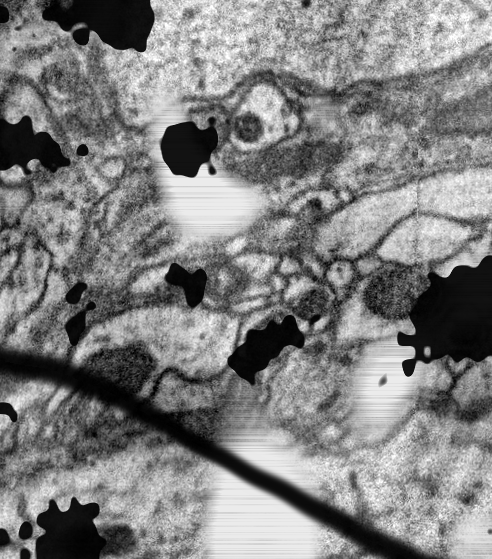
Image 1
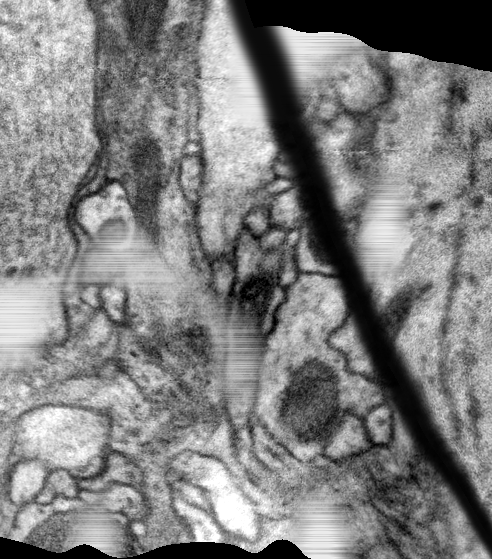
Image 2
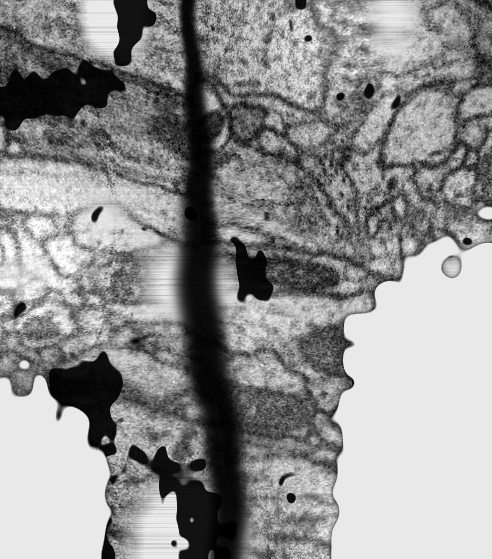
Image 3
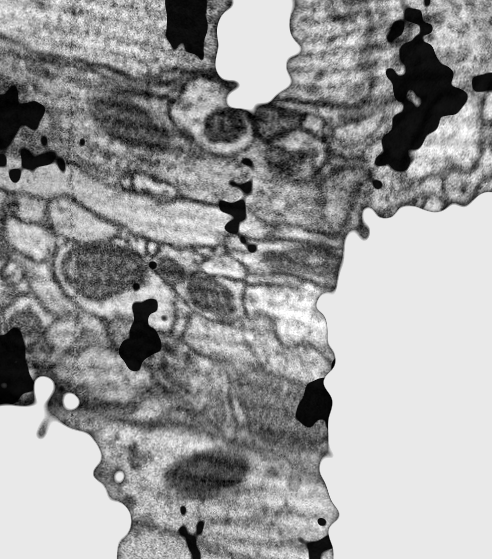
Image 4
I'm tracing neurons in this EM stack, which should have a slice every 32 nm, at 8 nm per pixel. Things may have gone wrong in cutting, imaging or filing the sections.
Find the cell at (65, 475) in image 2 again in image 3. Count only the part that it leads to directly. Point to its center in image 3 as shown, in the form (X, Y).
(472, 132)

